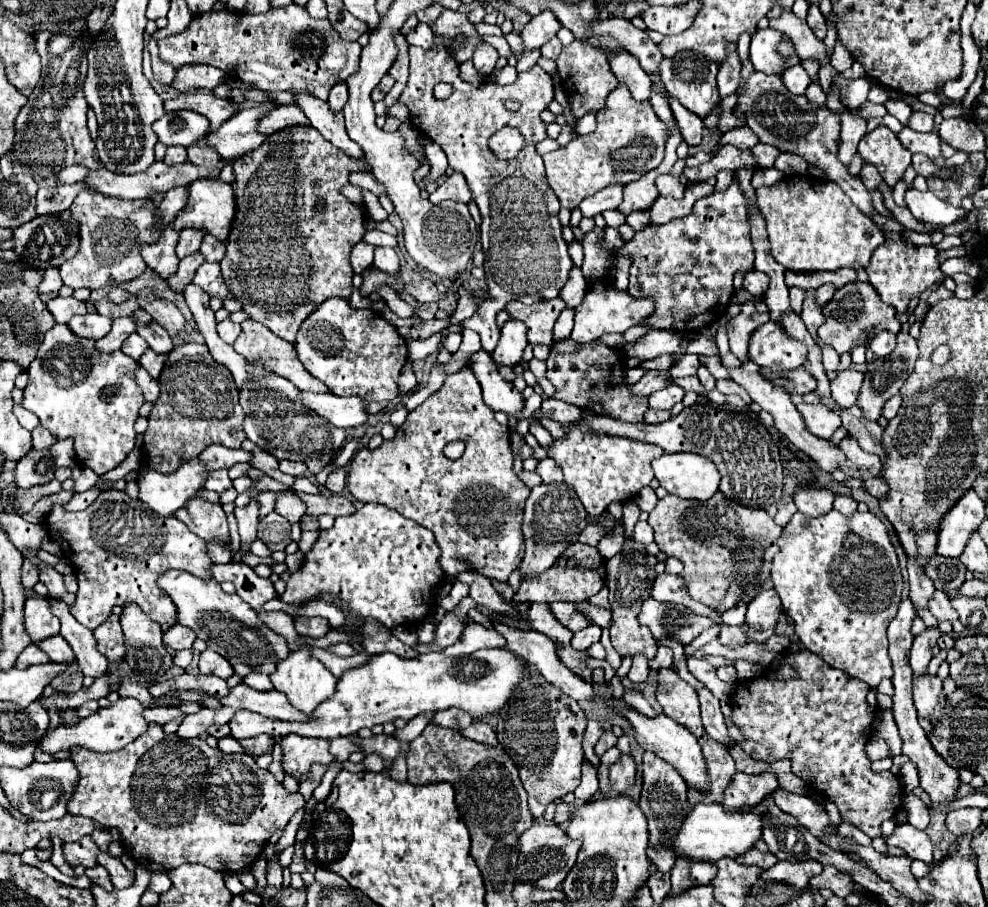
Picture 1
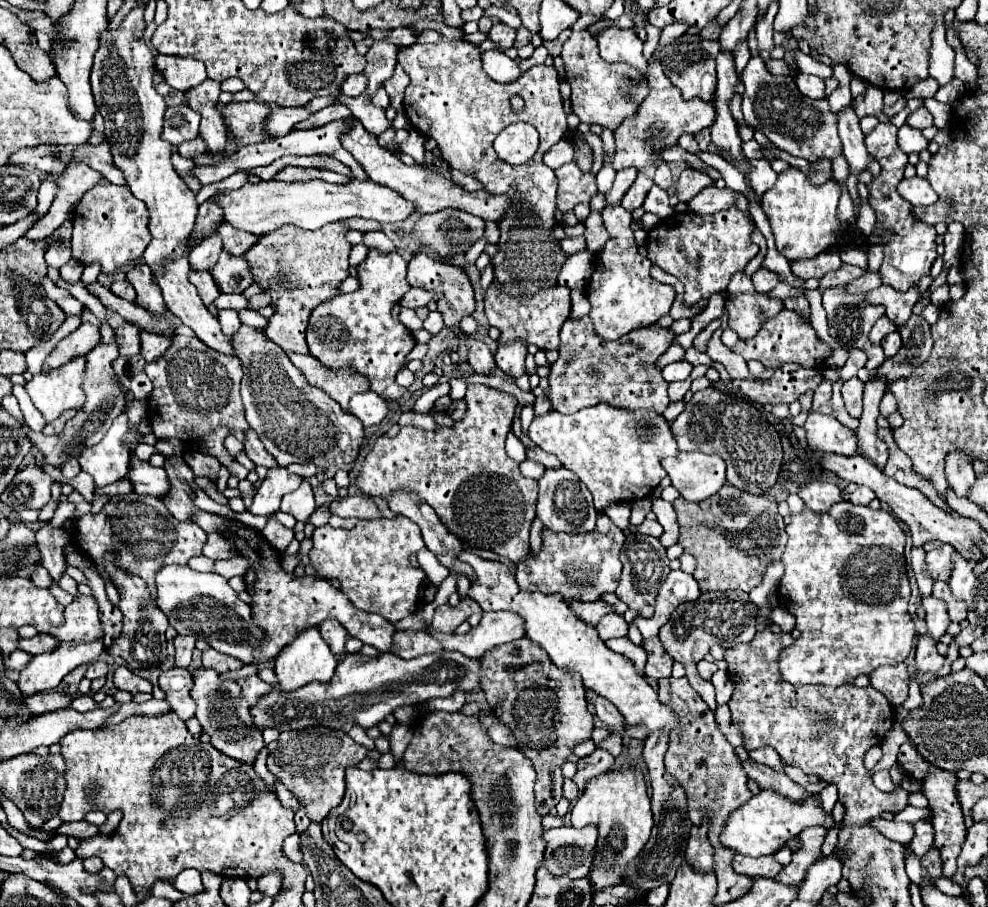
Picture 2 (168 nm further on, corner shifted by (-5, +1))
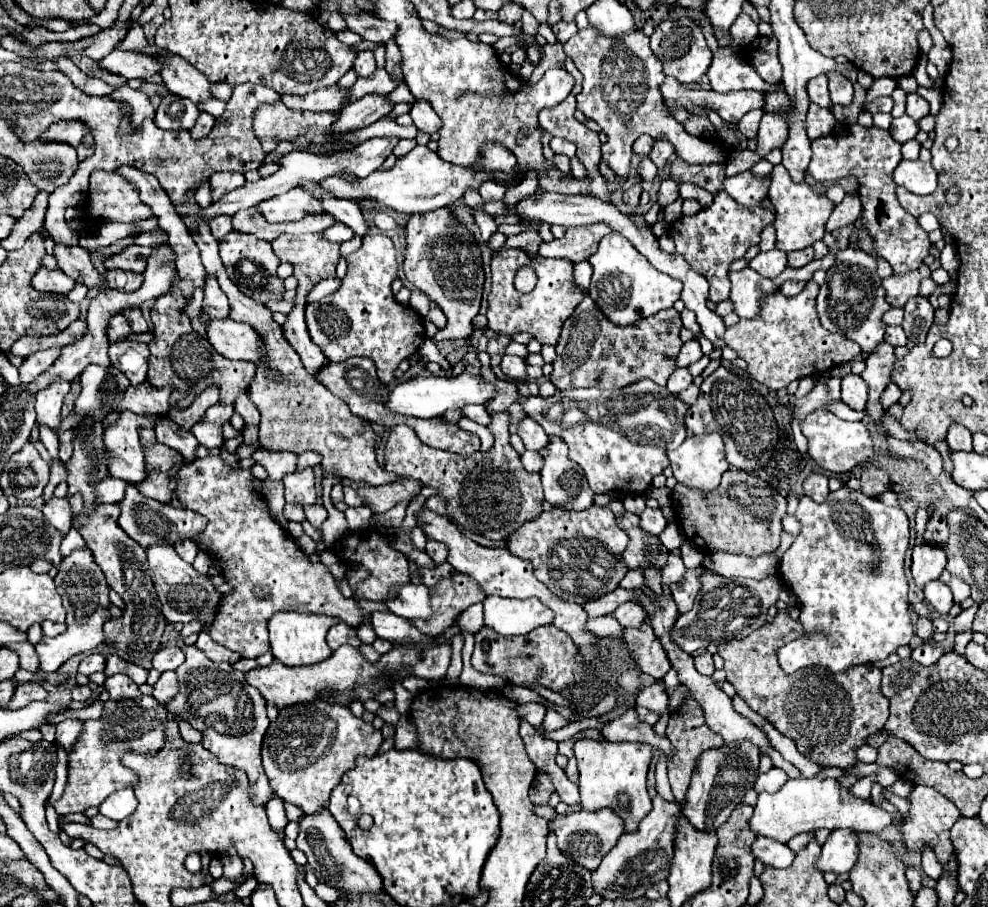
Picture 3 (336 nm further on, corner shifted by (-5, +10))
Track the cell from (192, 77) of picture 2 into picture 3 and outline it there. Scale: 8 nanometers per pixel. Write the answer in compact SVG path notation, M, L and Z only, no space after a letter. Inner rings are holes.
M114 49L114 53L108 53L102 61L98 61L100 69L106 69L110 73L118 73L126 79L142 79L160 73L160 61L156 57L148 57L142 53L128 53Z

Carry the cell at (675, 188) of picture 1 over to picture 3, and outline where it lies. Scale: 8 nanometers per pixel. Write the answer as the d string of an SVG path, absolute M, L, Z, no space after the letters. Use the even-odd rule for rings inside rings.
M656 139L648 157L656 163L658 169L662 169L662 167L666 165L666 161L668 161L670 155L674 155L674 147L670 145L670 141L666 141L666 139Z

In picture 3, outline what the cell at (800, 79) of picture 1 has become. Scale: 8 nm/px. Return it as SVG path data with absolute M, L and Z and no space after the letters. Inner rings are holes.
M818 75L808 81L808 95L812 103L822 105L822 107L832 107L832 101L828 95L828 79L824 75Z

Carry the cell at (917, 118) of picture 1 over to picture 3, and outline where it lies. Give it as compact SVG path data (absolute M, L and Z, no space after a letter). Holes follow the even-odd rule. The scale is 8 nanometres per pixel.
M908 93L908 103L906 103L906 113L914 119L920 121L930 113L930 105L926 99L922 99L918 93Z

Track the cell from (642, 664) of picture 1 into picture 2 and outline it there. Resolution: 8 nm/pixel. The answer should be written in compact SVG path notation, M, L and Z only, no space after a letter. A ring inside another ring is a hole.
M672 570L666 578L666 582L658 590L656 598L656 614L654 618L636 618L636 626L642 632L644 640L658 638L658 630L666 624L670 610L674 610L682 602L696 600L700 596L700 588L696 588L696 580L692 574L686 574L682 570Z

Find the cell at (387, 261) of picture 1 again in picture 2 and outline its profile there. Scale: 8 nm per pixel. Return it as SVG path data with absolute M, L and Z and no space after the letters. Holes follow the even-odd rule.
M368 232L368 234L364 236L364 244L366 244L368 248L380 250L380 252L384 252L384 254L390 254L390 252L396 250L394 242L392 242L384 232Z

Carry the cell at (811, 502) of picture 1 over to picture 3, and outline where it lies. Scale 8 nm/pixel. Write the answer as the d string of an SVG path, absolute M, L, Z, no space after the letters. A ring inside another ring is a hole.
M810 473L806 477L806 481L802 483L804 487L804 495L808 495L810 499L814 499L816 503L822 503L826 501L828 497L828 477L826 475L820 475L820 473Z

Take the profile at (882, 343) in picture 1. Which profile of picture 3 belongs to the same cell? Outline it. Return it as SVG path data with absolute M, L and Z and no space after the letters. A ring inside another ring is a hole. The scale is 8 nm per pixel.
M888 327L888 329L886 329L886 335L884 335L884 341L890 343L890 345L894 345L894 347L908 343L902 327Z

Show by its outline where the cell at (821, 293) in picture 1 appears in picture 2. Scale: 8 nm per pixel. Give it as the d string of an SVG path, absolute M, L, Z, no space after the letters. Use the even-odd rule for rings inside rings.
M864 272L864 276L860 276L860 278L856 278L856 280L852 280L852 282L848 282L846 286L844 286L844 290L848 292L848 294L856 294L856 292L870 292L870 290L874 290L876 286L880 286L882 284L882 280L880 280L880 276L878 276L878 272Z

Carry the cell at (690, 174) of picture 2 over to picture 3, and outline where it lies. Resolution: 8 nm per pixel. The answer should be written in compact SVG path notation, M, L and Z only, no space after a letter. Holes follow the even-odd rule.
M668 177L668 179L662 181L662 185L660 185L658 205L660 205L660 207L666 207L666 205L670 205L672 201L676 201L676 197L678 197L678 183Z

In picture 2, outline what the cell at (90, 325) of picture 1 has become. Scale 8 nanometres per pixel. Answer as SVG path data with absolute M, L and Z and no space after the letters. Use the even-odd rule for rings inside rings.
M82 322L70 336L66 336L62 342L58 342L58 346L50 354L50 358L44 362L44 370L58 368L60 364L66 364L70 358L84 356L100 340L102 340L100 328L94 326L94 324L90 324L90 322Z

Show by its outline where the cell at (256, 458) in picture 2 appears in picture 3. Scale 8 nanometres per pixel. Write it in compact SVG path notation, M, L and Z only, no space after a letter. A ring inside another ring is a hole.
M242 393L242 397L238 397L238 401L234 403L236 413L240 413L246 421L246 425L258 425L260 423L260 413L256 409L256 405L250 401L248 393Z

